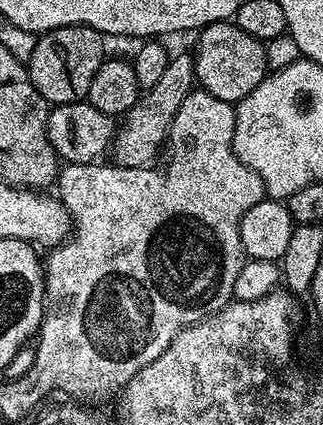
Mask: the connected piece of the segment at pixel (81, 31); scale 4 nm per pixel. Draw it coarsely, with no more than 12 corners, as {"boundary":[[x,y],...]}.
{"boundary":[[99,31],[40,34],[27,62],[50,106],[86,100],[107,60]]}

